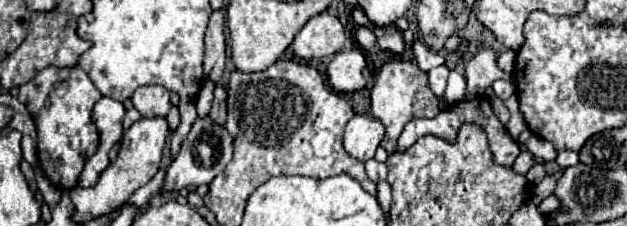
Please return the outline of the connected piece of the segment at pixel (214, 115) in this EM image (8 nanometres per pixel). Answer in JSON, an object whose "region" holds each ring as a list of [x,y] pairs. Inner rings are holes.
{"region":[[[222,84],[216,86],[214,90],[214,100],[212,100],[212,108],[210,108],[210,118],[216,124],[226,124],[226,88]]]}

